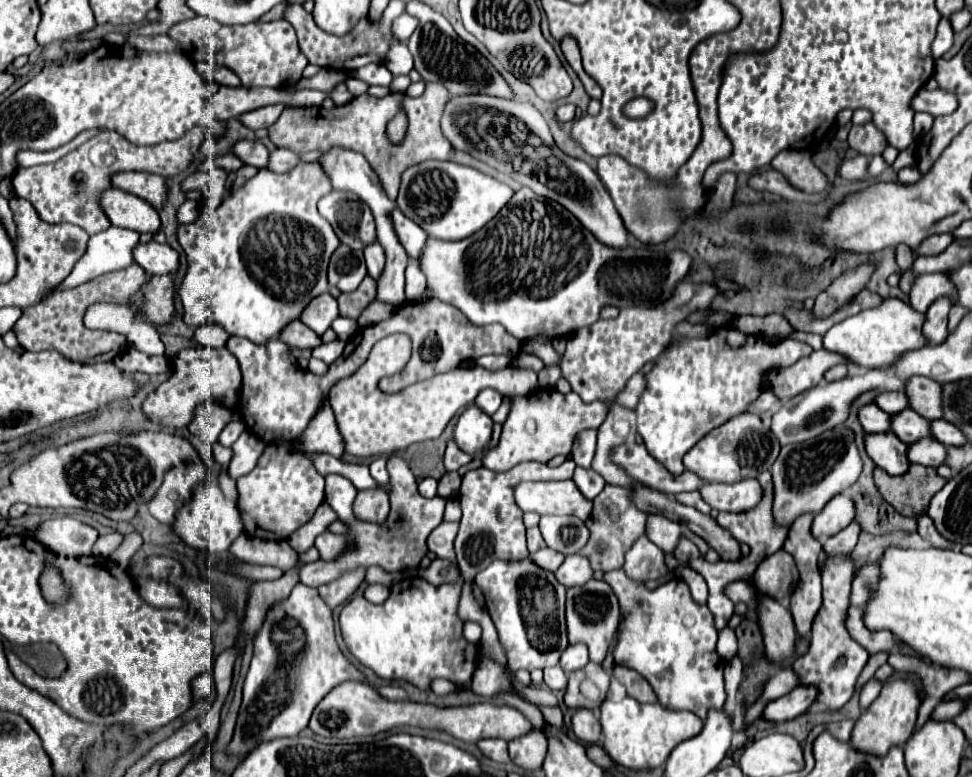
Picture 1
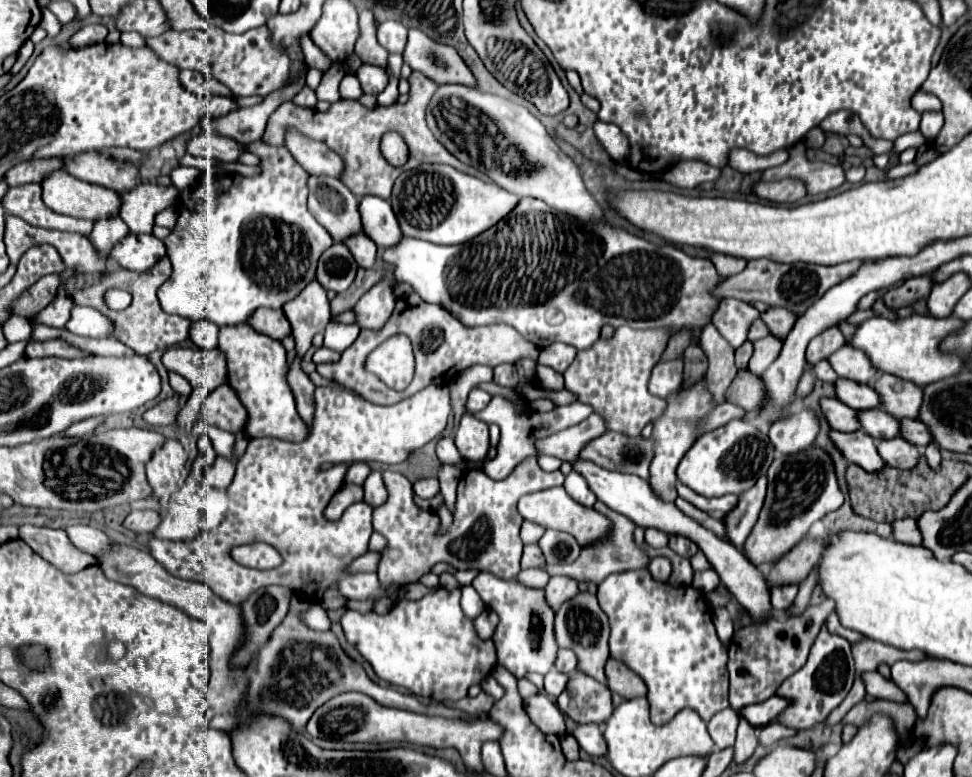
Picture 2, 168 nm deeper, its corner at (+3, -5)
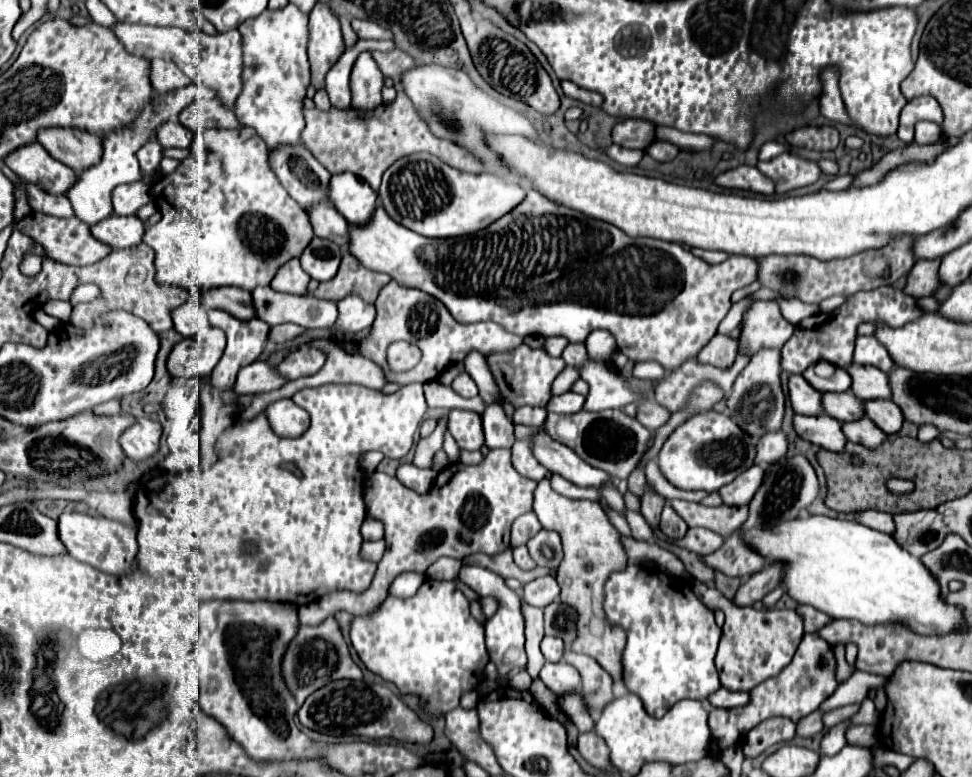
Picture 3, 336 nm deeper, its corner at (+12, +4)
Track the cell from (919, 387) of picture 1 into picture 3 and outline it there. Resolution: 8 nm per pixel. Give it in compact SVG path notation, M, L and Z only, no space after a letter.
M849 366L853 378L853 394L861 400L885 400L891 398L889 374L877 366Z

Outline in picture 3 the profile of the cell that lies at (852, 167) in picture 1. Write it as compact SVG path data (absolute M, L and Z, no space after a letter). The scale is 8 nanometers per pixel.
M783 152L777 158L767 160L767 162L759 162L757 168L767 178L773 178L777 194L785 194L795 188L811 186L821 176L821 168L817 162L805 160L805 158L789 154L789 152Z

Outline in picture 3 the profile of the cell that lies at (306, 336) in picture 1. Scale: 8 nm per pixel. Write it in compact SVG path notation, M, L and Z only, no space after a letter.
M233 286L225 290L213 290L213 294L201 294L201 304L207 308L219 308L229 312L239 320L253 320L257 318L253 298L245 290L237 290Z

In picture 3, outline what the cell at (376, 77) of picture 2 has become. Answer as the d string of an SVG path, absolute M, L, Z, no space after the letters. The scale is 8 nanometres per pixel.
M361 52L353 64L351 72L351 86L353 86L353 108L371 110L373 106L381 104L381 88L383 88L383 74L377 68L371 52Z

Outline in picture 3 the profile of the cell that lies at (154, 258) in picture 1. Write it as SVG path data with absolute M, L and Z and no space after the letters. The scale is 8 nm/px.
M111 214L109 218L105 218L105 222L91 226L91 234L113 250L135 248L143 242L145 224L137 216L117 218L115 214Z

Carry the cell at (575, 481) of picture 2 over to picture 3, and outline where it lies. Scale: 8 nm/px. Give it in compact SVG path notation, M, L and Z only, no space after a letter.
M553 474L551 476L551 486L555 492L563 494L563 496L569 496L569 498L585 498L585 500L599 500L599 494L597 490L589 490L589 488L581 488L581 486L575 486L573 482L565 480L563 476L559 474Z

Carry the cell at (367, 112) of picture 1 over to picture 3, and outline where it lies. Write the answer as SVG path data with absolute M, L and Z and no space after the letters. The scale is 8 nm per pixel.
M393 50L393 52L371 52L377 66L381 68L383 74L393 78L397 98L391 104L381 104L373 110L357 110L357 108L335 108L331 106L329 110L319 110L319 108L303 108L305 116L305 132L303 132L303 144L311 150L311 154L331 172L331 174L341 174L341 172L351 172L359 178L363 178L373 190L381 184L383 172L397 162L399 158L415 152L429 152L437 158L441 158L445 164L479 174L483 172L481 162L477 162L467 150L461 150L449 140L435 138L427 124L419 118L419 114L413 110L413 104L409 102L409 96L403 92L401 84L401 74L413 70L417 64L415 60L405 54L403 50Z

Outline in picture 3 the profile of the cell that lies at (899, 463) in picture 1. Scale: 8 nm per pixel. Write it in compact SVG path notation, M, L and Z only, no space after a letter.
M795 414L795 430L803 440L809 440L825 450L833 450L833 452L845 450L847 436L843 434L841 422L829 418L827 414L823 414L821 418Z

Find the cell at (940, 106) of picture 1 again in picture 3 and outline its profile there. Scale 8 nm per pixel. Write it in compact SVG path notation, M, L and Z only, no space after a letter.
M921 120L915 124L915 142L917 144L935 144L941 138L941 130L935 122Z

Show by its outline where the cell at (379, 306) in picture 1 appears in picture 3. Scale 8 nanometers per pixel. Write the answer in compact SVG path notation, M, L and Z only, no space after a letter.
M269 286L253 290L253 302L257 306L257 318L267 322L269 326L279 326L279 324L299 324L303 328L329 328L337 320L337 304L327 302L327 300L317 300L311 294L309 296L291 296L291 294L277 294Z

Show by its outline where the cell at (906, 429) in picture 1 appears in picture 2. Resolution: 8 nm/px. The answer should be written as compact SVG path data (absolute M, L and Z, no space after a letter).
M874 407L874 411L858 411L858 423L874 439L892 439L898 437L900 423L884 409Z

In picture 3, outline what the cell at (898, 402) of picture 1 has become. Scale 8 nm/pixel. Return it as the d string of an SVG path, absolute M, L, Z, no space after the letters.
M809 366L809 370L805 370L805 380L809 380L809 384L821 392L851 390L851 376L845 368L839 368L839 366L831 366L831 374L825 374L825 376L817 372L817 366Z

